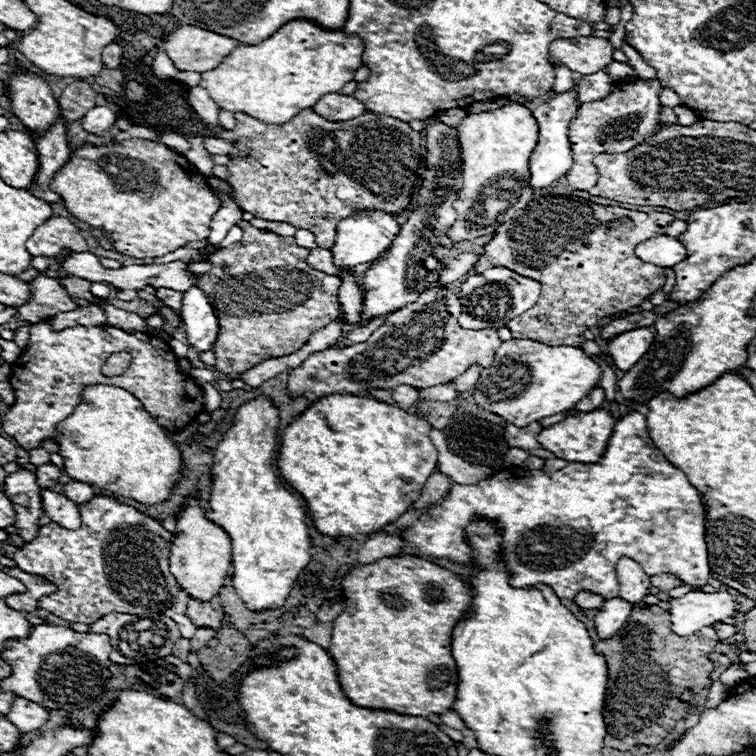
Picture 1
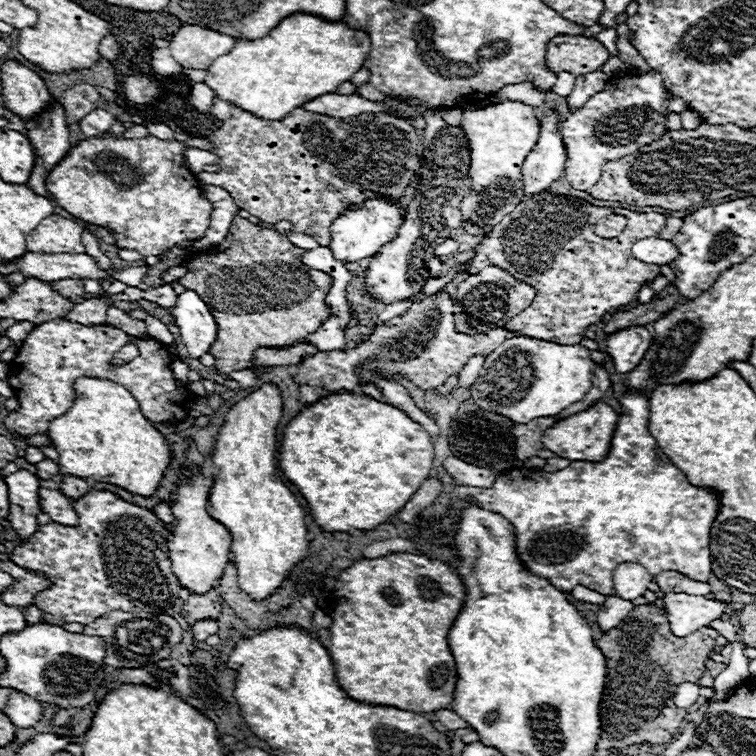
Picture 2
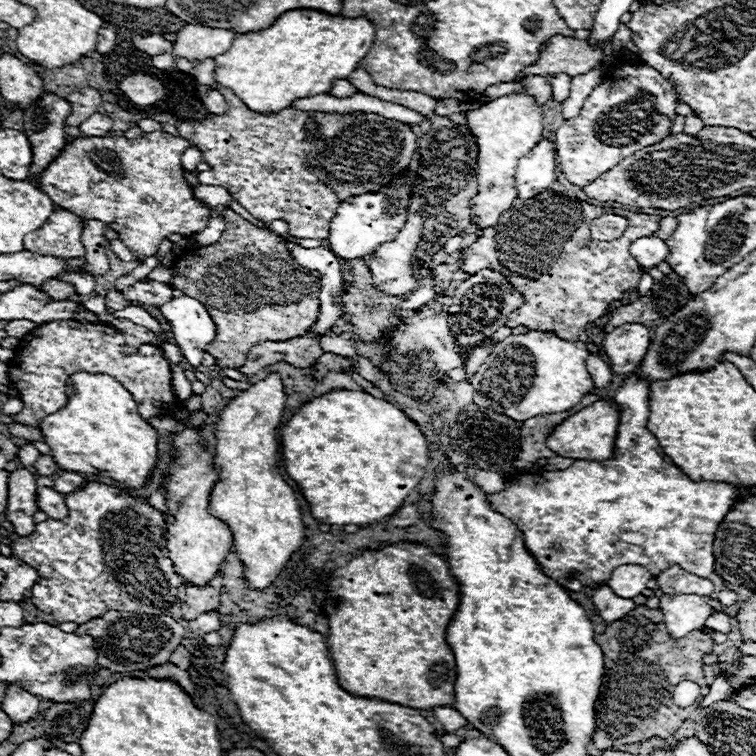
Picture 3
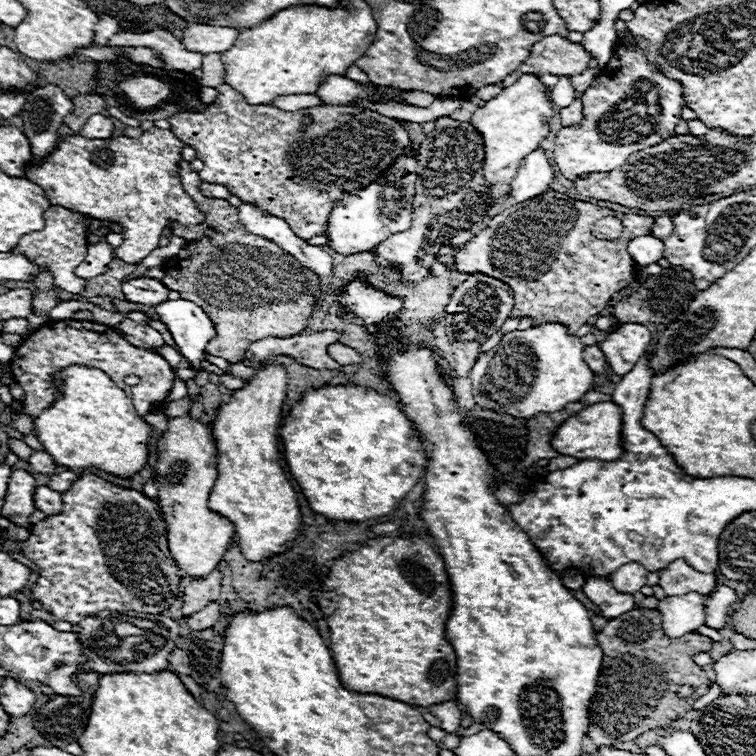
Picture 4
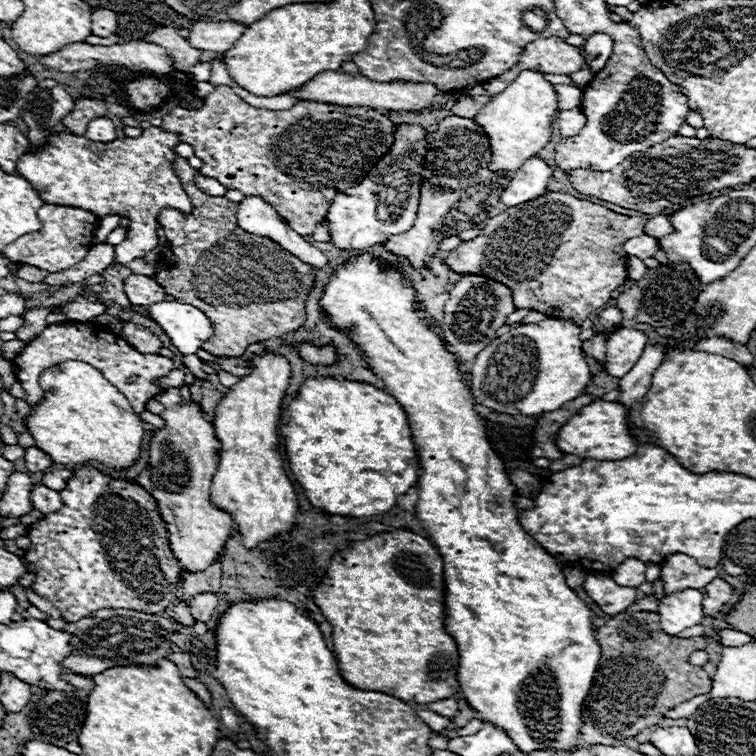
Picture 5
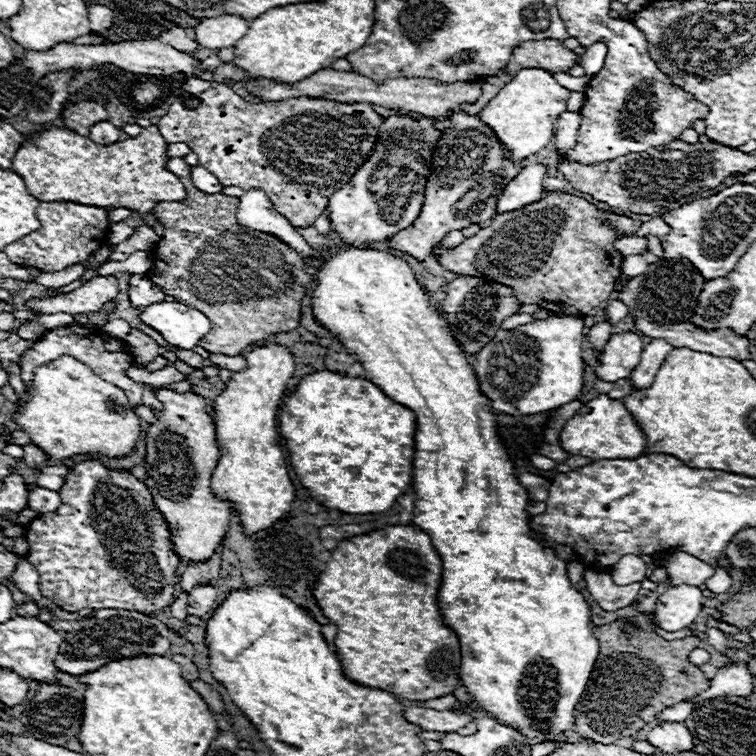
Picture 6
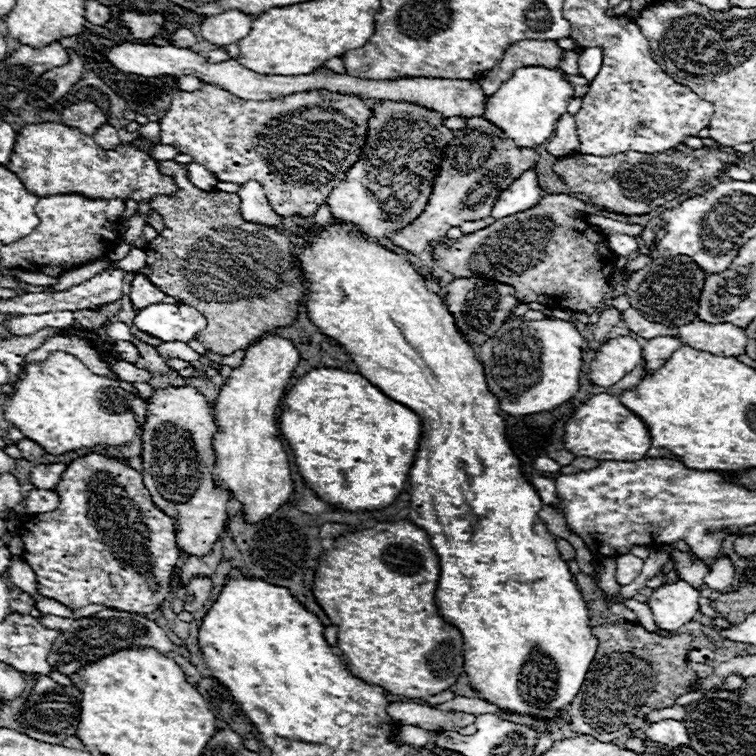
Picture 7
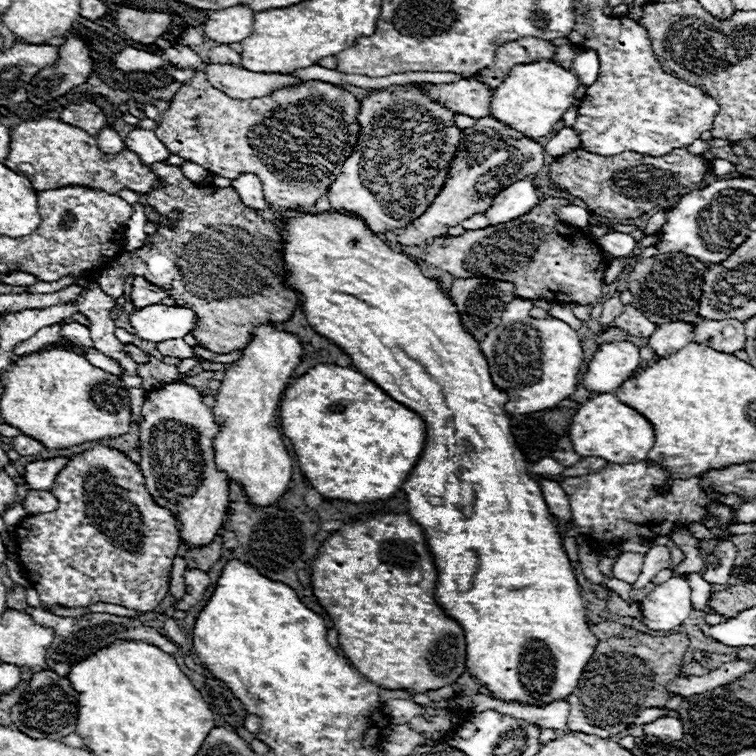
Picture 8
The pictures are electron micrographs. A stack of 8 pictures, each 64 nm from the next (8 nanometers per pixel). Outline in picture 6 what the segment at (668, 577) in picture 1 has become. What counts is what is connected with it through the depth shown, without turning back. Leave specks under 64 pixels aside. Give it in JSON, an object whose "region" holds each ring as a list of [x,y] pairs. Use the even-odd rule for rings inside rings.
{"region":[[[670,550],[664,554],[664,566],[668,568],[668,576],[672,586],[680,584],[690,584],[690,586],[700,586],[714,574],[714,566],[694,558],[688,552],[682,550]]]}

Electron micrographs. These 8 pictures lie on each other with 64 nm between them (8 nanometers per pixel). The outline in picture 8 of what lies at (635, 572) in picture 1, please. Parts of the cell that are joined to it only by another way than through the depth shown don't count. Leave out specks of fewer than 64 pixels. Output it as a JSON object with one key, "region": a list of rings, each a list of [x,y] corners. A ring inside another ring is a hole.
{"region":[[[622,552],[614,566],[612,566],[612,574],[614,578],[618,580],[624,580],[628,584],[634,584],[640,576],[640,568],[642,568],[642,562],[644,562],[644,556],[642,554],[636,554],[636,552]]]}

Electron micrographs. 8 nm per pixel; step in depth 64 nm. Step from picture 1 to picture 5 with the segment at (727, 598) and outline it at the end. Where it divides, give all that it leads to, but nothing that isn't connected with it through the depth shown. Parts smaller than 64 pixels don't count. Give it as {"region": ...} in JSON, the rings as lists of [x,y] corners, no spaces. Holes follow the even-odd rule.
{"region":[[[686,588],[682,592],[666,594],[658,606],[660,628],[666,634],[674,636],[682,632],[684,628],[700,624],[704,616],[702,600],[704,600],[704,594],[696,588]]]}

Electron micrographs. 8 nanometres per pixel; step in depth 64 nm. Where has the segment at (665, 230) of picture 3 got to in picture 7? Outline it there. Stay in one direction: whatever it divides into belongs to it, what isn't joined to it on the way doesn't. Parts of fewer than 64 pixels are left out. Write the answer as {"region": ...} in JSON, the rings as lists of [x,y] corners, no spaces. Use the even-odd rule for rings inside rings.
{"region":[[[588,216],[586,220],[588,220],[588,224],[592,222],[592,226],[598,226],[598,230],[602,230],[604,234],[620,232],[620,234],[634,234],[634,236],[638,236],[644,230],[638,224],[626,224],[626,222],[610,220],[610,218],[604,218],[604,216]]]}

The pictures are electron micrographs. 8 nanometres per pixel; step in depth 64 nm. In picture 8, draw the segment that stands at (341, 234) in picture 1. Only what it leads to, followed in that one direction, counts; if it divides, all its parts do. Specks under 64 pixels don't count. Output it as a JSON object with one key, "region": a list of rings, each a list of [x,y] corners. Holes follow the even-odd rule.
{"region":[[[400,84],[368,92],[366,98],[360,100],[360,136],[354,144],[352,154],[346,158],[342,172],[336,176],[334,184],[328,190],[330,206],[334,210],[360,214],[360,218],[364,218],[368,222],[368,228],[376,234],[404,228],[410,224],[410,220],[420,218],[444,188],[452,158],[458,152],[462,128],[454,126],[454,116],[456,112],[448,110],[440,102],[434,102],[426,94],[426,90],[414,88],[414,84]]]}

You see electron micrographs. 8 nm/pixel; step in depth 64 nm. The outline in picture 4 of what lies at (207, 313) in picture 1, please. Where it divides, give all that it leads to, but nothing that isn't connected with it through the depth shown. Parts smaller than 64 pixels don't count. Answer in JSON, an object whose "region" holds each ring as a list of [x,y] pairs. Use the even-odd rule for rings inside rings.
{"region":[[[166,300],[154,306],[154,312],[160,316],[160,322],[170,330],[180,354],[192,364],[204,360],[204,348],[216,334],[208,314],[188,300]]]}

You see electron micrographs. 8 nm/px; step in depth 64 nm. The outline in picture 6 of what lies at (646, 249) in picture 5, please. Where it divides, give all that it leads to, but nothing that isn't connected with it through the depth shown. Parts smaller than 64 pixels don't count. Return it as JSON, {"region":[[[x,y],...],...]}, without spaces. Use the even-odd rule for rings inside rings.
{"region":[[[624,236],[616,240],[616,250],[622,256],[630,256],[630,254],[642,254],[646,250],[646,240],[638,238],[638,236]]]}

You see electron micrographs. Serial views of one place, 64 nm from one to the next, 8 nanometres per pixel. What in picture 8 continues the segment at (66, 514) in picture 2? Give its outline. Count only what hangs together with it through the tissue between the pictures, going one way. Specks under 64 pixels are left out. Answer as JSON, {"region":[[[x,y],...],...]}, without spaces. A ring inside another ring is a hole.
{"region":[[[28,490],[24,498],[24,508],[28,514],[44,514],[58,508],[58,498],[48,490]]]}

